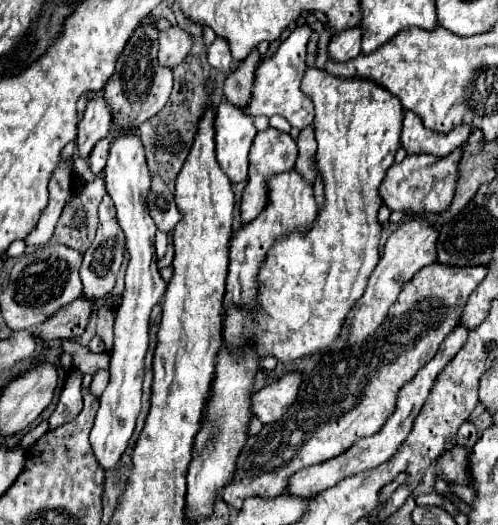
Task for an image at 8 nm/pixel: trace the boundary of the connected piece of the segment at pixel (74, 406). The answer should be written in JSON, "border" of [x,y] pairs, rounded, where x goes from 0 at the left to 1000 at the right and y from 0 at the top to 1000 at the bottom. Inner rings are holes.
{"border":[[[145,705],[133,731],[129,731],[129,739],[124,739],[112,781],[104,785],[104,800],[96,800],[100,815],[116,815],[116,811],[149,800],[161,789],[161,781],[165,781],[161,735],[165,735],[165,709]]]}

